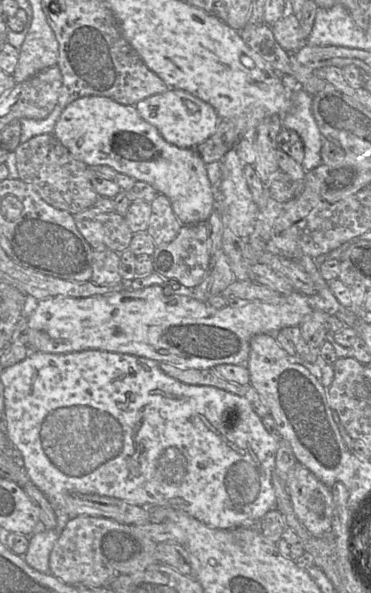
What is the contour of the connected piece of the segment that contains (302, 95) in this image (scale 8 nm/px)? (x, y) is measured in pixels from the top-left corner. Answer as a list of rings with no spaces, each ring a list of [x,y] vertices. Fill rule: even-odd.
[[[304,90],[293,92],[292,106],[282,117],[282,128],[298,133],[304,145],[302,166],[306,171],[322,164],[323,137],[312,113],[312,95]]]

